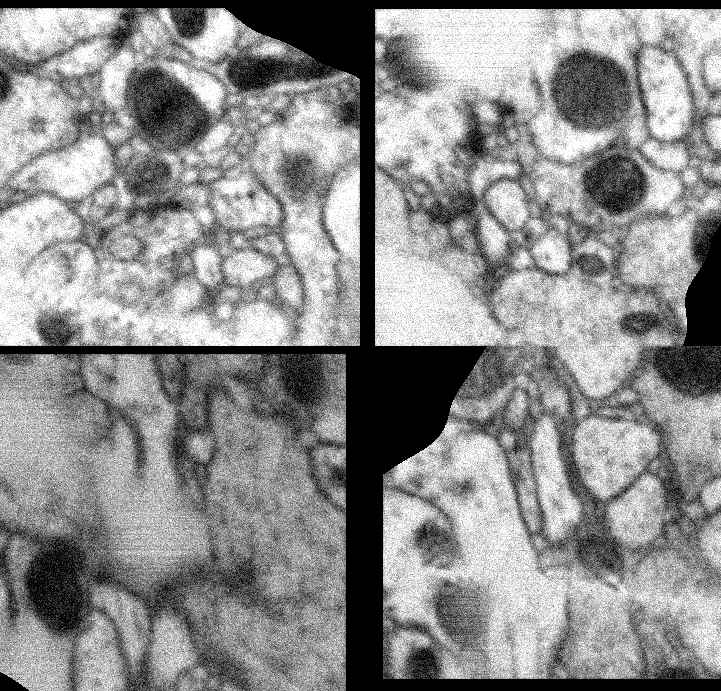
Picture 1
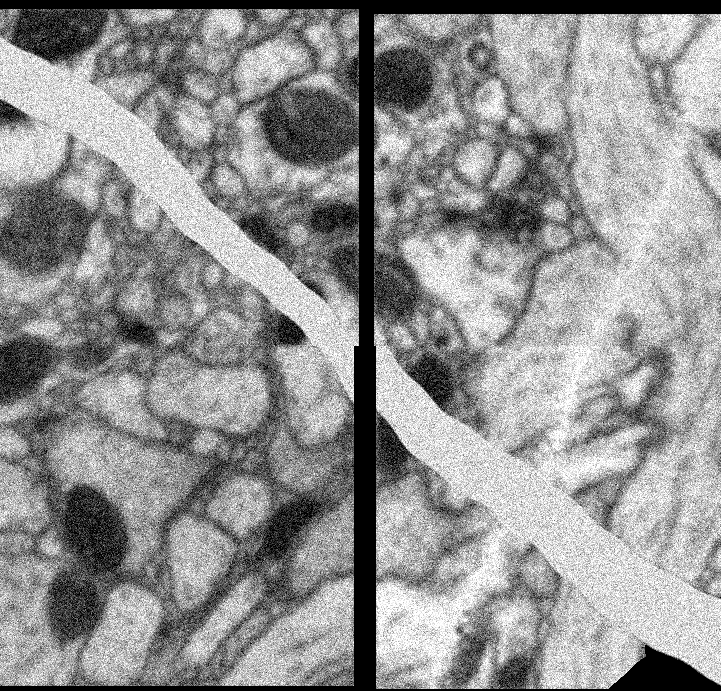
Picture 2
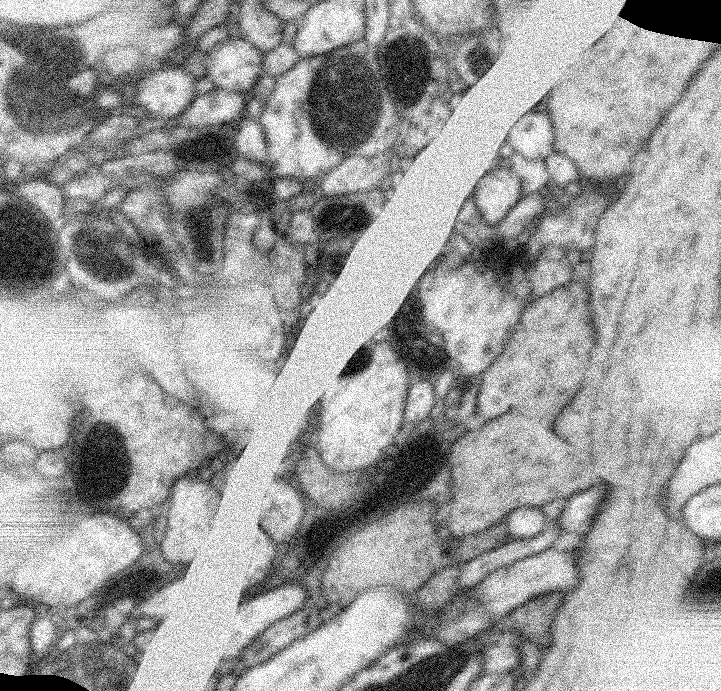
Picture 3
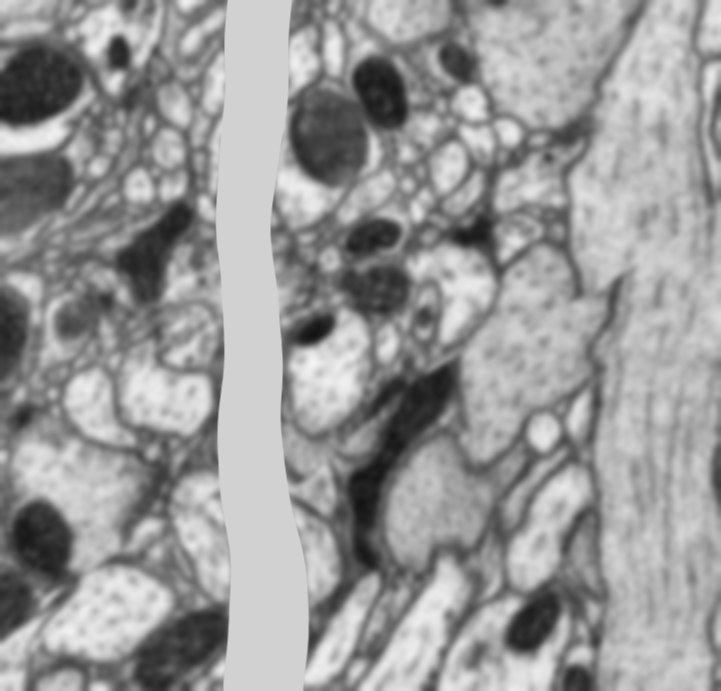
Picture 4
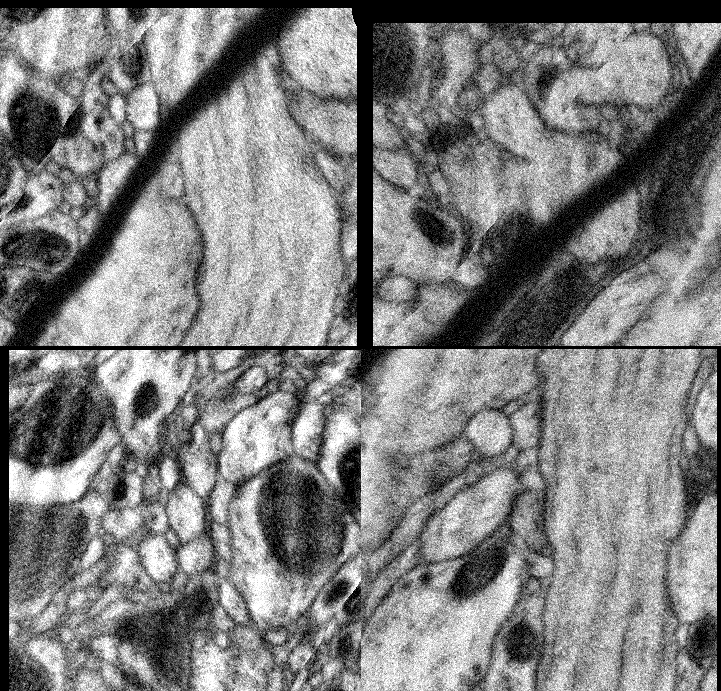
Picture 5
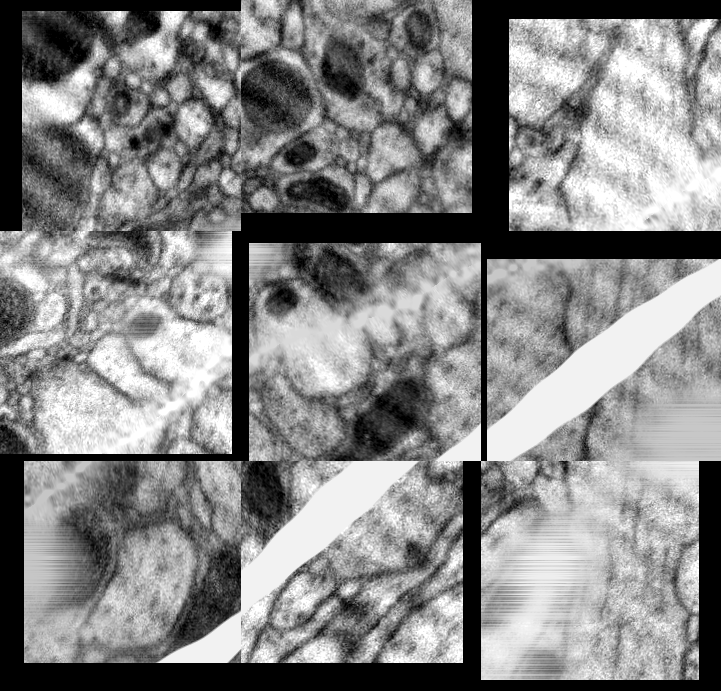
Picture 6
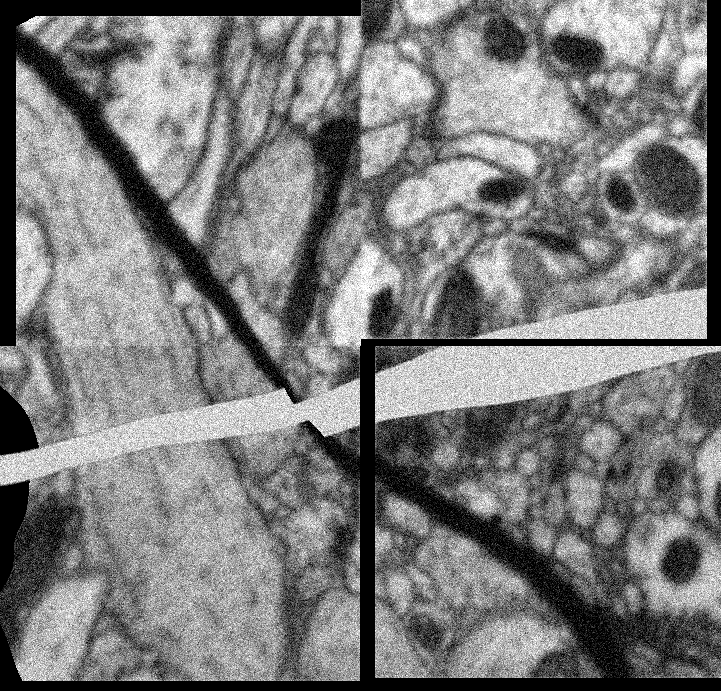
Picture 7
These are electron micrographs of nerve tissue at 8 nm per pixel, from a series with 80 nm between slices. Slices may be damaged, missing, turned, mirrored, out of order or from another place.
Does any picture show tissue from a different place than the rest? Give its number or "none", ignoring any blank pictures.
none

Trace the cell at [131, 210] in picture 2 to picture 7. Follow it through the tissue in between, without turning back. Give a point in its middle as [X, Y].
[597, 440]

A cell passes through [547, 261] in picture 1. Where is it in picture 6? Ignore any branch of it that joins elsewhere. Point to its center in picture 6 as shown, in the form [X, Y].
[426, 71]

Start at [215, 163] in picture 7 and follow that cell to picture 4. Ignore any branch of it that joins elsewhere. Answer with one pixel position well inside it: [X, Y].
[531, 556]

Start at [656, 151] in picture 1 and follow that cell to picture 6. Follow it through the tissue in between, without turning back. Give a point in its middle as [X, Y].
[294, 36]

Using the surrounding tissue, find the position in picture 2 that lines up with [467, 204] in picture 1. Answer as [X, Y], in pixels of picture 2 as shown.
[511, 194]

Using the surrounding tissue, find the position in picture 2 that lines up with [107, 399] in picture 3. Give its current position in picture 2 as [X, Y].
[73, 468]

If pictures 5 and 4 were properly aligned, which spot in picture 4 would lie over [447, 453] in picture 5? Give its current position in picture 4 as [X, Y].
[506, 466]

